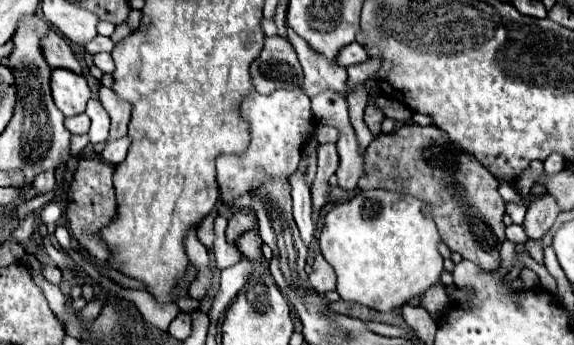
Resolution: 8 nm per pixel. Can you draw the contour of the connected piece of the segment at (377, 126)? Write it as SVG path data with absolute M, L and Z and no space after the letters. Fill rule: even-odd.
M369 103L367 109L365 109L365 123L367 127L373 131L373 133L381 133L381 123L383 123L385 115L383 111L375 105L375 103Z

